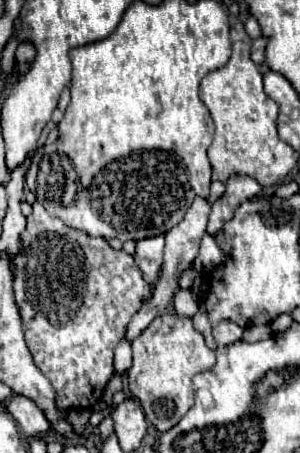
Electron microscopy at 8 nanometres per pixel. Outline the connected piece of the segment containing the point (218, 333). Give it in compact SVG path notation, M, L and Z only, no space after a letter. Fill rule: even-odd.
M221 322L213 328L213 336L215 336L215 342L219 346L227 346L227 344L241 340L243 328L239 328L235 322Z

